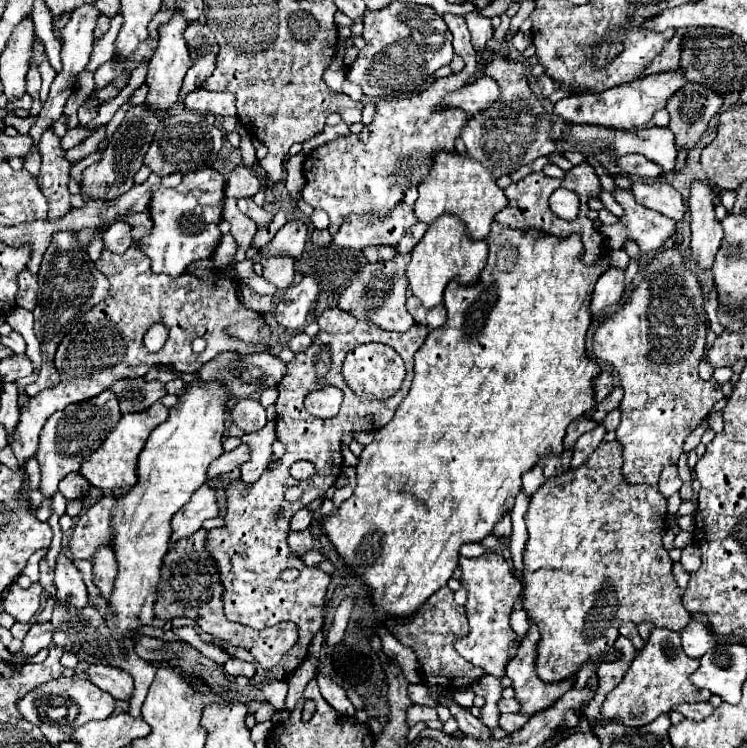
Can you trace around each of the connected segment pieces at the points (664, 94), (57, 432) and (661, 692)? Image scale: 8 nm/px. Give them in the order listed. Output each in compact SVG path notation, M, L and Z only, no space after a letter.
M681 68L673 72L661 72L651 74L641 80L623 82L615 88L609 88L605 92L587 92L587 94L573 94L569 98L563 98L555 104L555 114L561 116L567 122L575 124L599 124L599 126L613 126L613 128L643 128L657 110L665 108L669 98L687 82Z
M111 390L101 392L99 396L85 400L81 404L71 404L69 408L55 412L47 424L41 430L39 436L39 448L37 448L37 462L39 462L39 470L41 470L41 482L39 482L39 490L41 494L45 494L45 500L41 502L41 506L37 508L37 518L41 522L47 522L49 516L53 514L51 510L51 496L57 492L57 484L69 474L69 472L77 472L81 462L85 462L97 448L99 444L107 438L109 430L121 420L121 412L117 406L115 396L111 394Z
M653 628L649 642L637 654L629 672L621 680L621 684L615 686L607 694L603 708L601 708L603 718L611 720L619 716L625 726L645 726L653 722L657 716L669 714L673 706L677 704L707 702L711 698L711 692L693 686L689 680L689 674L693 674L697 668L699 668L699 660L689 658L683 652L679 632L673 632L669 628Z

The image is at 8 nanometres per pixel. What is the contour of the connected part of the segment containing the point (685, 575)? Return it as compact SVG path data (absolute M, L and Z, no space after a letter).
M680 563L673 564L672 574L681 590L681 596L686 590L688 582L690 580L690 573L688 573Z

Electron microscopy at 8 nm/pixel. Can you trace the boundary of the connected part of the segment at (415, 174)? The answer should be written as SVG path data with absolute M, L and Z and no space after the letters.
M443 14L443 18L453 34L455 52L465 60L465 68L459 74L449 74L447 78L435 80L427 90L409 98L377 102L373 122L363 126L359 134L349 134L345 138L327 142L315 148L305 158L303 166L307 184L301 192L303 200L309 206L321 208L329 214L331 234L337 234L337 230L341 228L341 220L351 212L365 214L373 210L379 216L385 216L403 200L403 194L409 186L417 186L423 176L429 174L433 164L433 152L455 150L455 138L461 136L469 114L457 108L437 112L435 106L445 98L445 94L461 88L469 82L469 78L477 76L479 70L477 52L471 44L465 18L457 14Z

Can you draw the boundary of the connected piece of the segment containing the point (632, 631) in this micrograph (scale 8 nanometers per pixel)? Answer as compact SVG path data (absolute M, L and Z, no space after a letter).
M633 622L621 624L621 626L619 626L619 634L625 636L625 638L629 638L637 650L643 648L643 640L641 640L641 636L639 636L639 632L637 632L637 626L635 626Z

